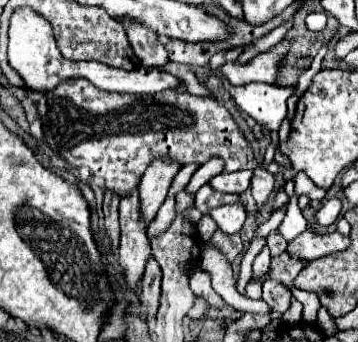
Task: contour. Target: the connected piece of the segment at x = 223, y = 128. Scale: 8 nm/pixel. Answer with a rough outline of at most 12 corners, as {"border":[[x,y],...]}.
{"border":[[86,78],[42,94],[44,138],[120,196],[150,160],[252,170],[230,112],[174,90],[114,94]]}

